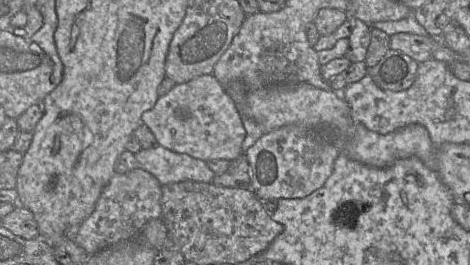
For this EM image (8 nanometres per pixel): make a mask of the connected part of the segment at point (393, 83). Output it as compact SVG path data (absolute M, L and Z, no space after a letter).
M389 49L380 61L369 68L374 83L383 90L403 91L415 81L418 62L408 55Z

